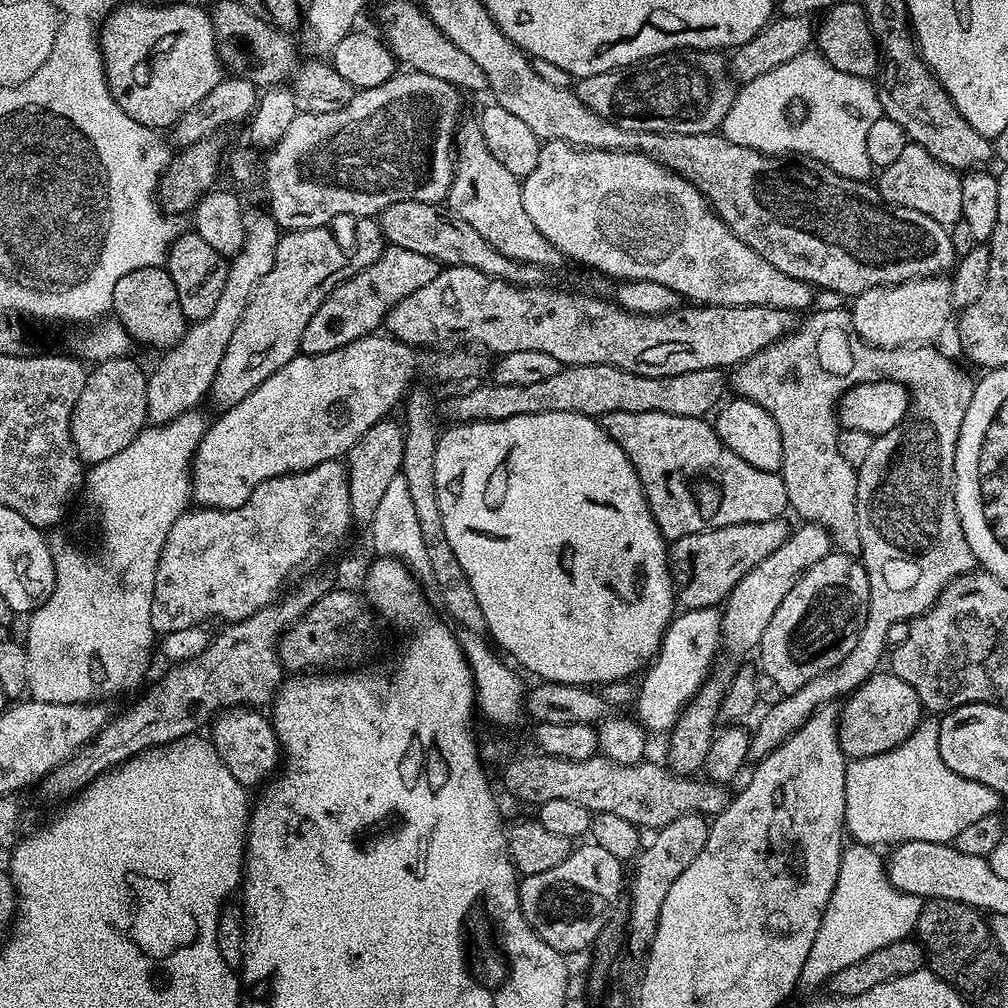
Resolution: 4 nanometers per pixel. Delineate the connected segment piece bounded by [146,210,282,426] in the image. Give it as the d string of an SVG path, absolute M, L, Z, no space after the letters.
M260 210L260 212L254 213L253 216L251 213L247 217L244 226L244 245L238 255L231 257L228 273L226 274L226 287L222 289L222 298L218 298L213 312L210 313L210 318L195 321L185 331L183 338L161 355L164 357L157 362L156 369L147 373L148 418L153 425L165 424L174 418L178 418L182 413L195 409L199 405L196 403L203 396L205 399L211 393L214 374L218 374L218 365L222 362L222 354L226 354L226 345L229 344L231 336L234 335L234 329L238 327L238 321L242 318L242 313L245 312L246 306L258 286L258 282L262 282L262 278L266 278L266 274L270 274L270 270L274 266L274 254L281 235L281 229L277 228L274 218L269 216L267 211Z

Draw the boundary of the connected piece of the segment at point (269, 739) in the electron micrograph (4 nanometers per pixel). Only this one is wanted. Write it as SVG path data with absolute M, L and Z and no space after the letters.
M247 706L229 708L211 721L211 728L210 742L218 758L222 758L226 770L230 770L234 778L238 778L242 787L259 789L277 771L282 760L280 743L272 728L271 719L263 711Z

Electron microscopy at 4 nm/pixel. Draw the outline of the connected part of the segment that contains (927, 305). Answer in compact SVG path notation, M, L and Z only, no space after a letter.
M924 276L920 280L907 280L901 284L887 284L877 288L868 288L859 292L850 304L852 325L873 348L906 348L909 346L924 346L932 340L948 324L948 319L954 316L952 307L952 282L944 276Z

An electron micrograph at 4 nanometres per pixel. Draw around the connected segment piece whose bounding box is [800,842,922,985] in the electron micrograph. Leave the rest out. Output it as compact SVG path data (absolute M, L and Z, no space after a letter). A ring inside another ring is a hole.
M849 843L844 855L840 858L838 882L830 894L830 902L822 914L822 926L818 926L818 935L814 938L814 946L810 946L810 954L806 954L806 966L802 966L801 981L806 985L823 985L834 974L846 970L850 962L858 962L858 958L866 958L866 954L874 954L882 946L890 946L897 938L904 938L915 929L918 914L922 907L921 897L906 894L898 890L888 881L888 869L883 855L879 856L875 847L867 844Z

